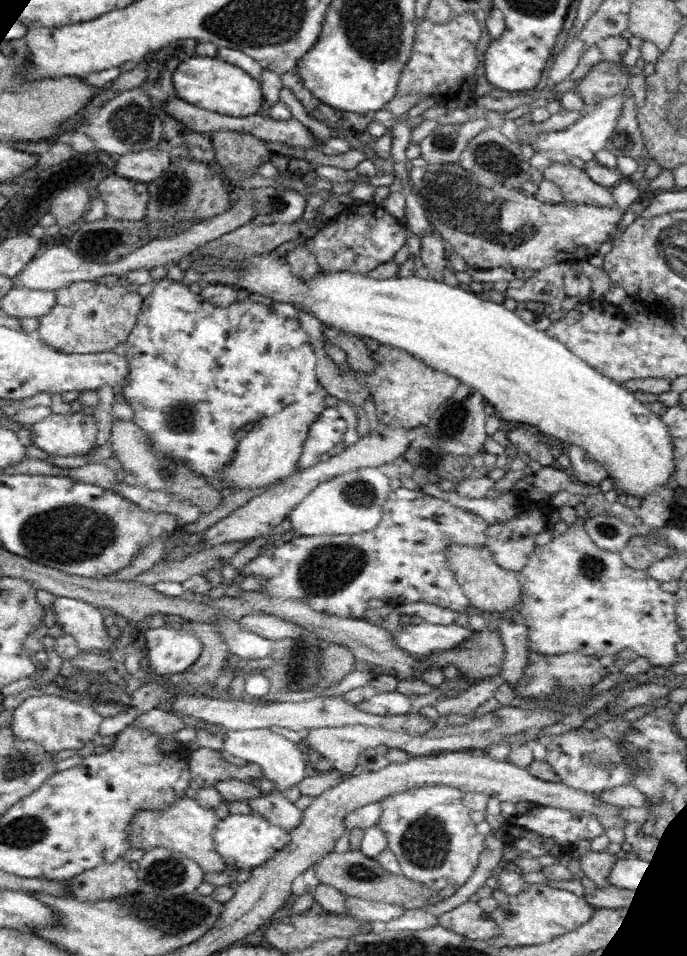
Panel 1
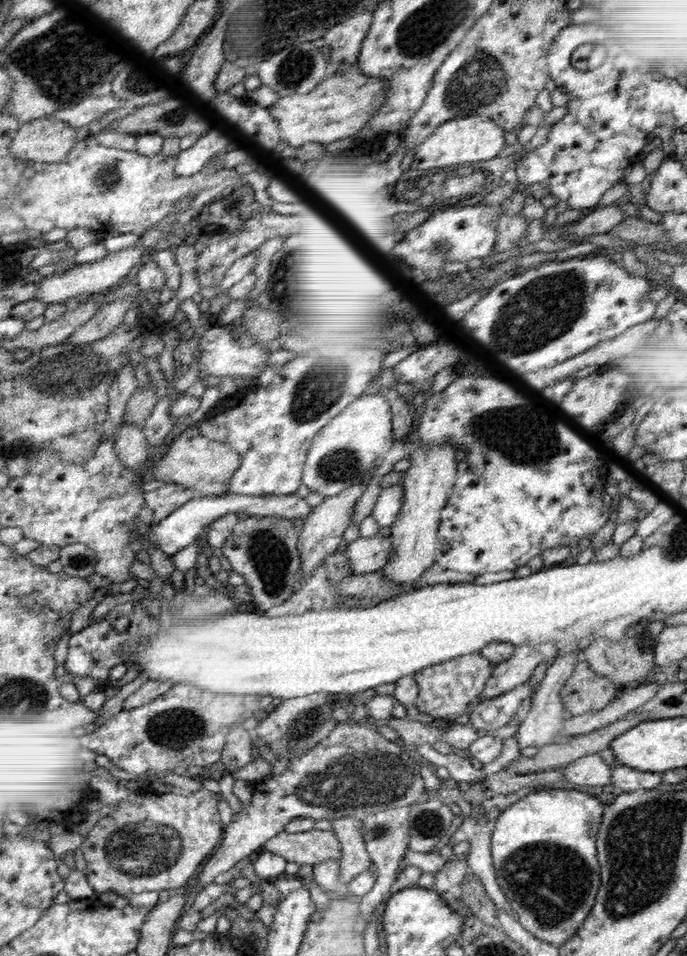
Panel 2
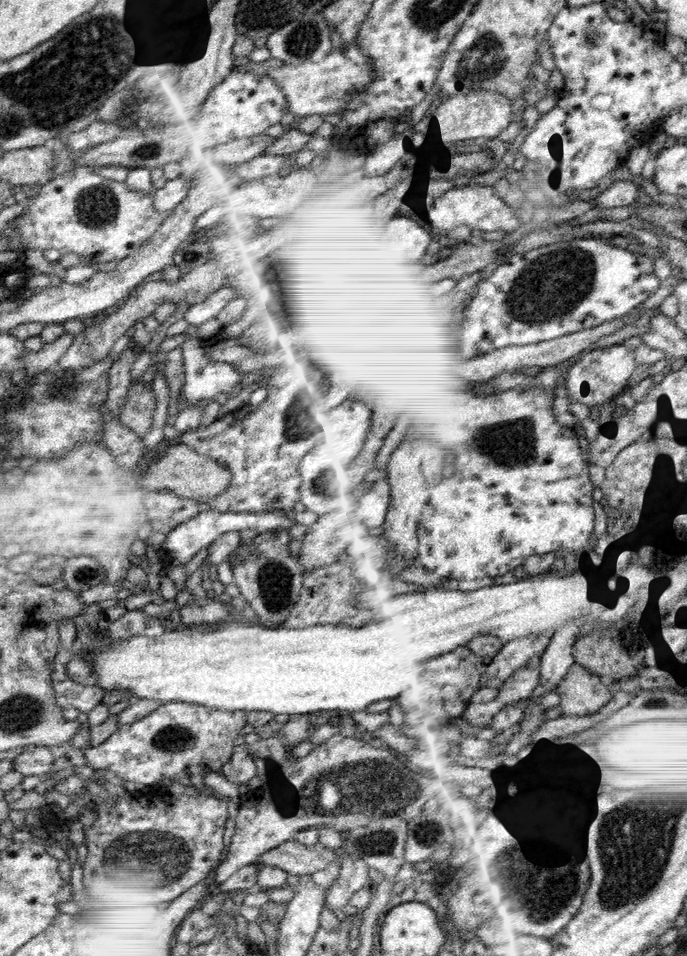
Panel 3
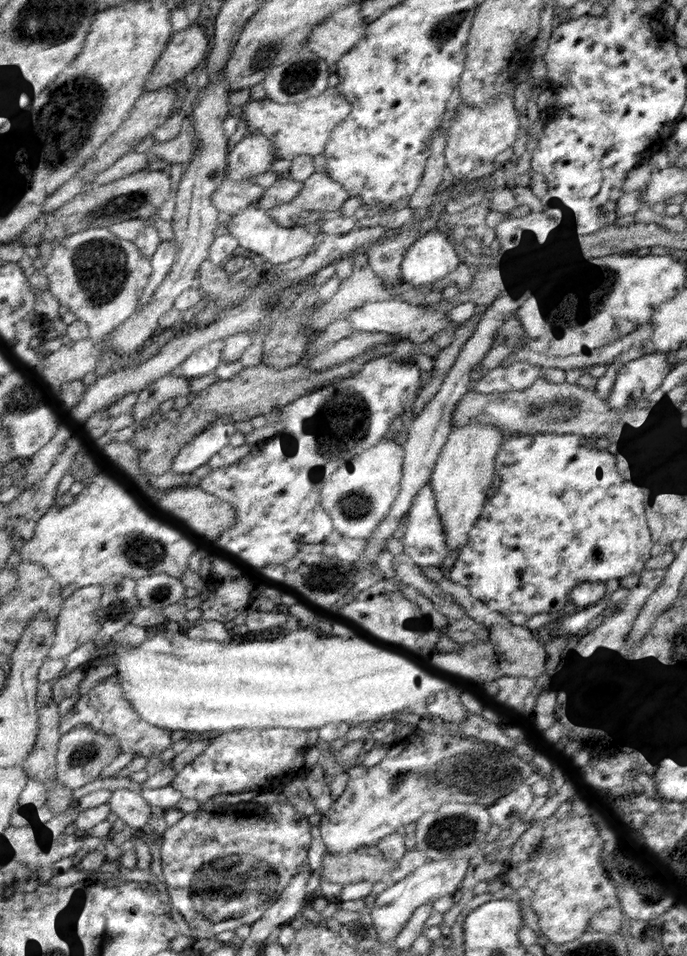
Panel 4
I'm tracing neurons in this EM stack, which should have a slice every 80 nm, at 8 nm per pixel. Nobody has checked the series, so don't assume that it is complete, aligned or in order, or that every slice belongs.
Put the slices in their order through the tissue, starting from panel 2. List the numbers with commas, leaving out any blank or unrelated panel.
2, 3, 1, 4

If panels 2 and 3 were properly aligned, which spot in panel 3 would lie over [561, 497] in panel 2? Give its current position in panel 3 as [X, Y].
[545, 503]

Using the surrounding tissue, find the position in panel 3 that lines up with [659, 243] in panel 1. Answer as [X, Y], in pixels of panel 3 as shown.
[189, 847]

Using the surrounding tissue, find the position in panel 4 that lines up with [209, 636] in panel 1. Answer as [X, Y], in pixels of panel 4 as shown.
[401, 300]

